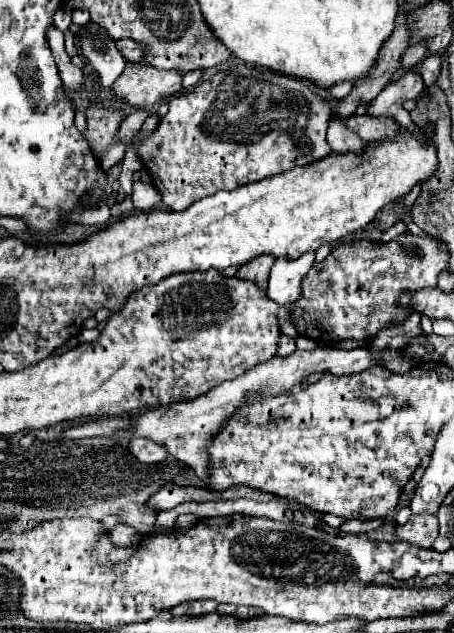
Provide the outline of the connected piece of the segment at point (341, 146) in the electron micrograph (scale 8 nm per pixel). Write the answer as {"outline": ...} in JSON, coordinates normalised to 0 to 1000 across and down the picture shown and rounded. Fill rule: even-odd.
{"outline":[[[731,186],[722,196],[722,209],[718,209],[718,221],[727,227],[727,234],[736,240],[789,240],[797,237],[806,227],[762,202],[762,193],[749,193],[744,186]]]}

